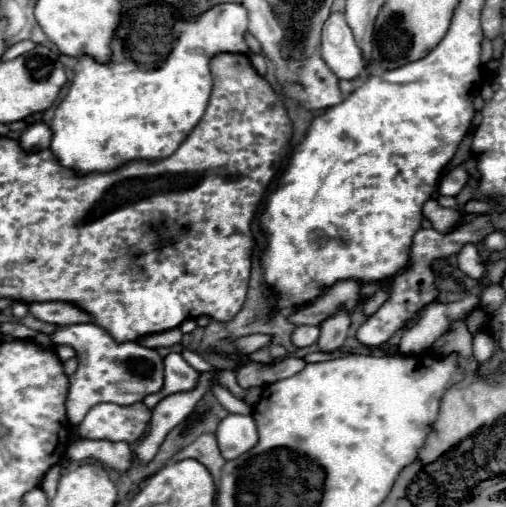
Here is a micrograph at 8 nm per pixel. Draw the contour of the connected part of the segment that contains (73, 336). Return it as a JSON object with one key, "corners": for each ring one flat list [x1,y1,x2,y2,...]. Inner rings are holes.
{"corners":[[94,322,62,326,54,334,50,334,50,338,54,344,70,344,76,350,78,358,78,369,68,378,70,388,66,398,66,412,70,424,78,424,86,416,86,412,100,402,128,406,140,402,146,394,158,392,164,384,162,356,156,350,146,348,138,342,116,342,104,328],[124,382,140,382,140,388,132,388]]}

